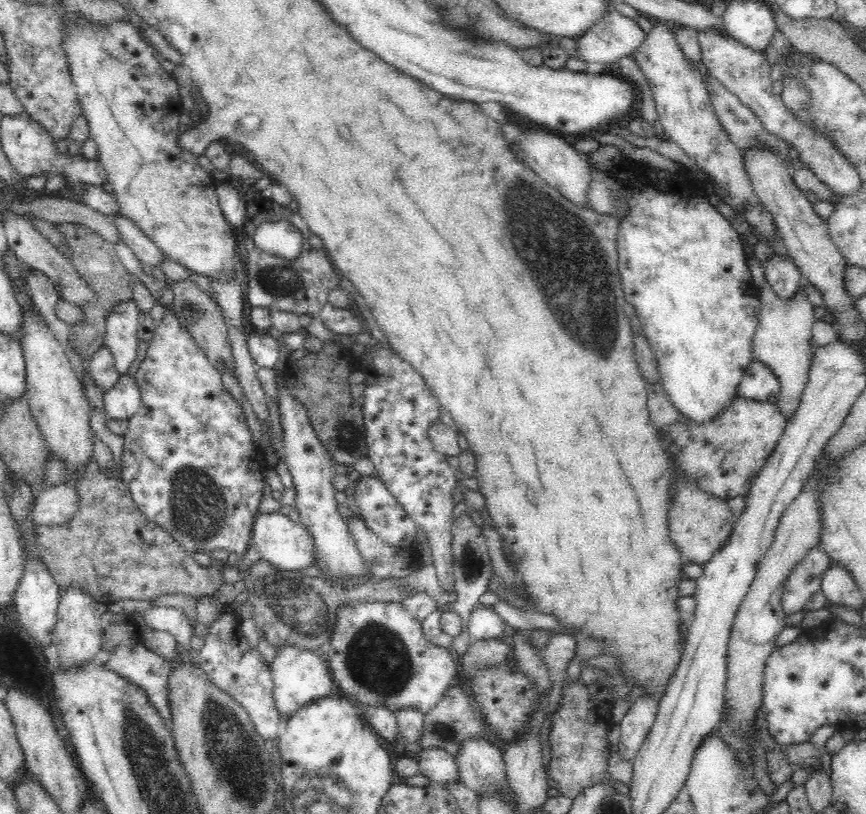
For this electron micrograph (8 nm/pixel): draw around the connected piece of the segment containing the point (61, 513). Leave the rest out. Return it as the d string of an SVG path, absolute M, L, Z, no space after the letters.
M60 483L49 489L37 489L34 492L33 503L29 515L33 524L61 525L66 524L78 512L79 494L72 484Z

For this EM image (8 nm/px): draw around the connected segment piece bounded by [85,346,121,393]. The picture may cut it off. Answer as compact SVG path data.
M103 346L96 350L94 356L91 356L85 370L88 371L93 383L104 393L121 378L111 350Z

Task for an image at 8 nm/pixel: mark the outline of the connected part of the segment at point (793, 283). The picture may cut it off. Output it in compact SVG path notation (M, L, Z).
M775 254L762 264L762 271L774 293L784 301L790 301L801 290L804 276L790 256L784 258Z

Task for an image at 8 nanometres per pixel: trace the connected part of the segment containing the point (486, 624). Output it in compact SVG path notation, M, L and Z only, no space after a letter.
M476 605L469 616L468 632L471 641L493 639L509 630L500 615L490 605Z

